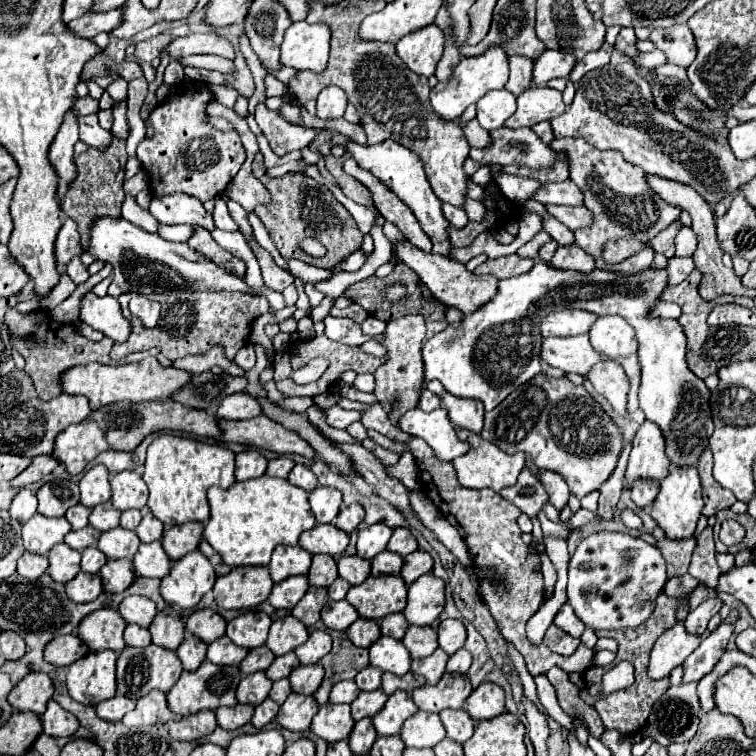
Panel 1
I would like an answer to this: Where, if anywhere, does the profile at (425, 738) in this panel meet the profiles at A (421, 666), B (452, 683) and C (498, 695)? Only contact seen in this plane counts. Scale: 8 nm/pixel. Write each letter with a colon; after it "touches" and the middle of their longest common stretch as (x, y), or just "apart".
A: apart
B: touches (428, 711)
C: apart

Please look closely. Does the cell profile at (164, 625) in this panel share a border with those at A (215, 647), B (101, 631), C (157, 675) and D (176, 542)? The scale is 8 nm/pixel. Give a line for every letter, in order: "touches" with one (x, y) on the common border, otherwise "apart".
A: apart
B: apart
C: touches (163, 647)
D: apart

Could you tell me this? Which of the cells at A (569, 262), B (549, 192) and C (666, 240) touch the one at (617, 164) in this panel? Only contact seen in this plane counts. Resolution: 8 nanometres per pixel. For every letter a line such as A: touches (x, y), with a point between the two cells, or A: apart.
A: touches (585, 251)
B: touches (578, 189)
C: touches (663, 230)

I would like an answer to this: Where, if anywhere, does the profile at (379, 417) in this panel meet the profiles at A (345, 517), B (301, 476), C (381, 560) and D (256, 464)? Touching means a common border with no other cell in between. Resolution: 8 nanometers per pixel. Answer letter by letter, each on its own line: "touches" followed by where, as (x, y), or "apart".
A: apart
B: apart
C: apart
D: apart

